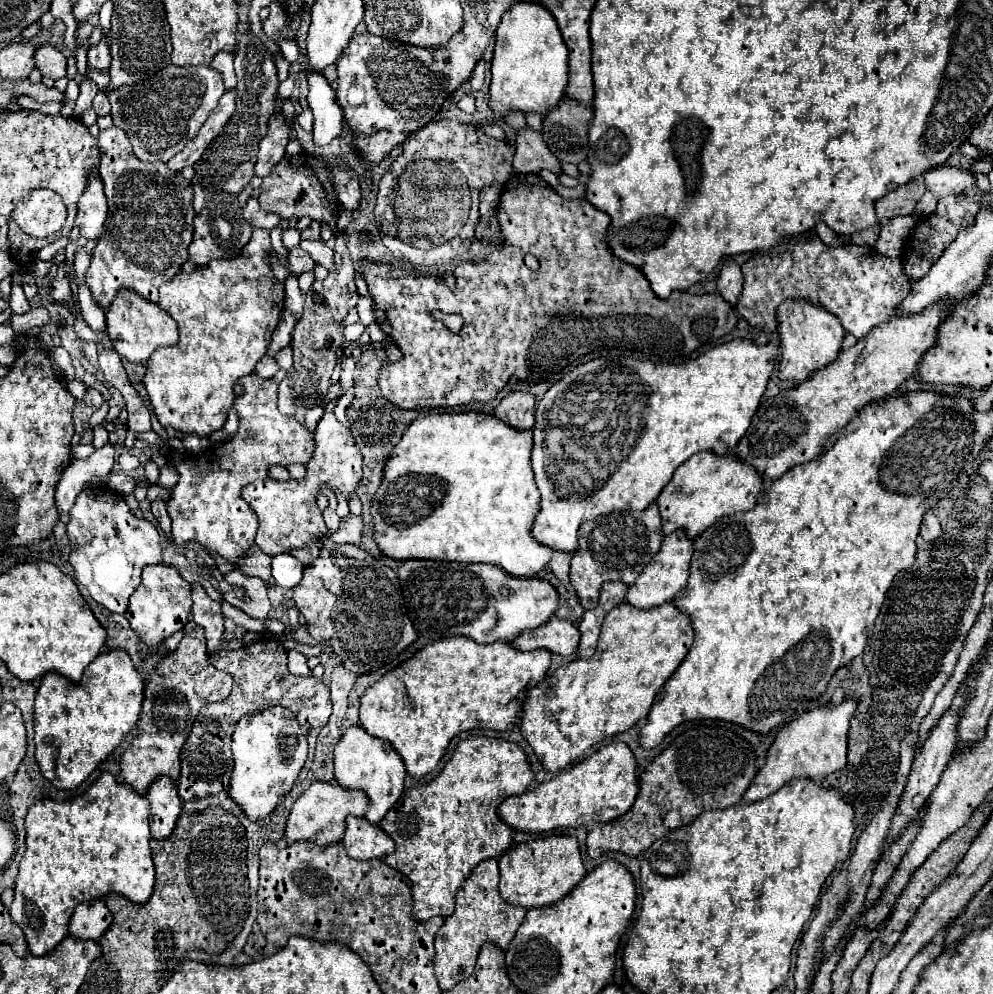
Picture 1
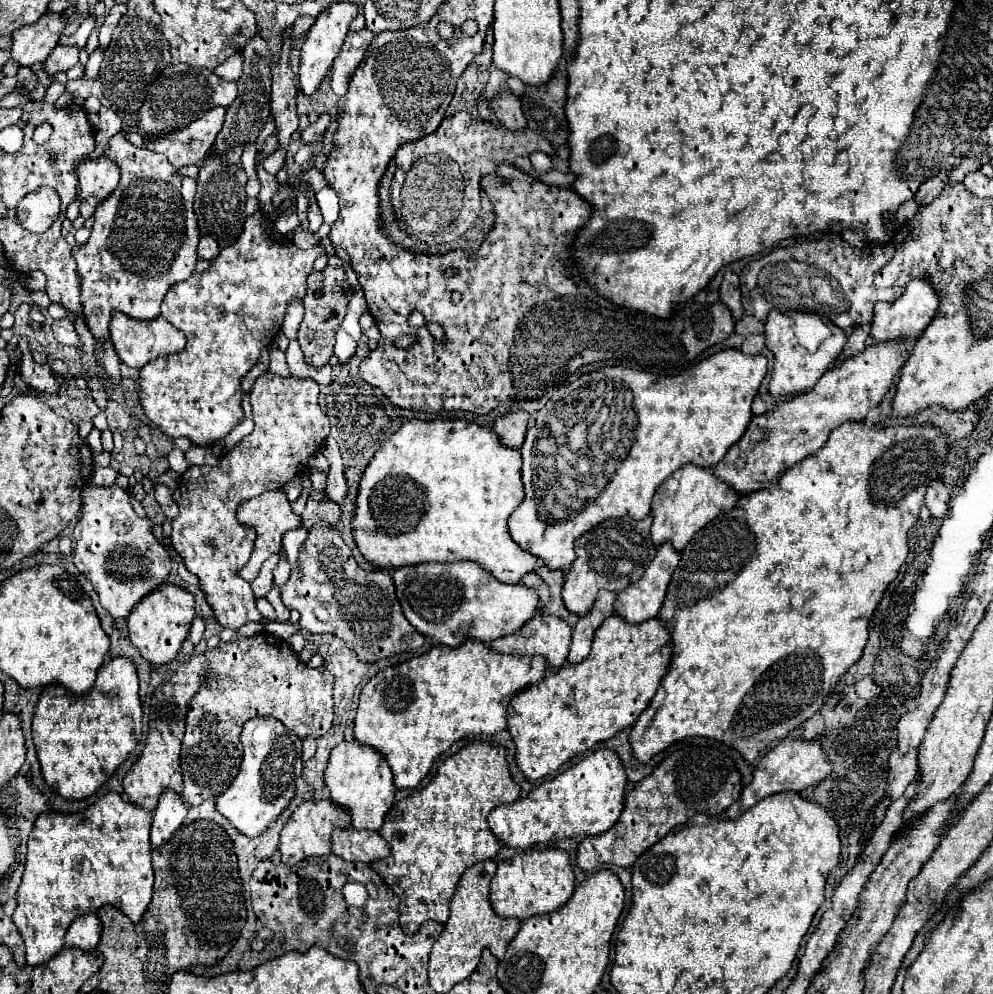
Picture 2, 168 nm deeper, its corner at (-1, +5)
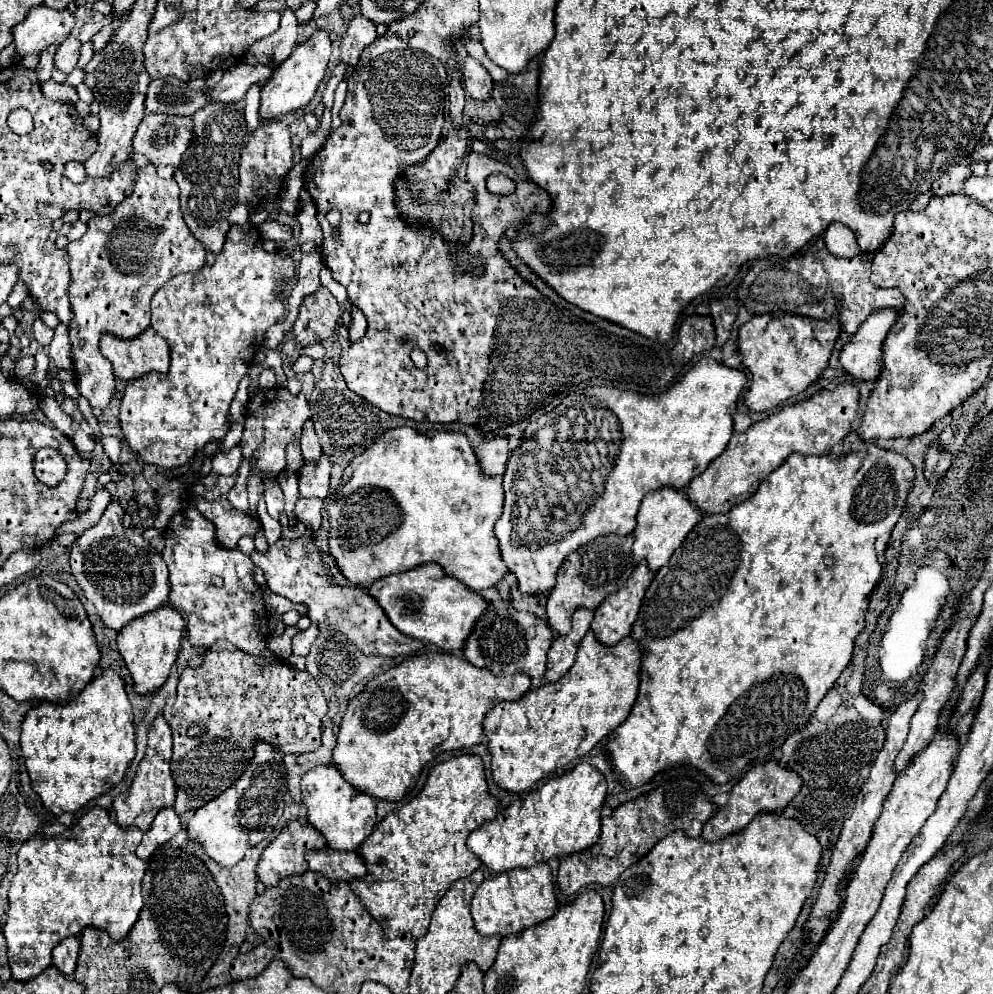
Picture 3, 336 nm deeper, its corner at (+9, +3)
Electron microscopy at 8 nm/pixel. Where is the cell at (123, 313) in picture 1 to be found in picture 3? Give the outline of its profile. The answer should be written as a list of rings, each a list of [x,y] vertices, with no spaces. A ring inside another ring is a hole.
[[[152,327],[134,339],[104,333],[100,351],[112,363],[114,375],[124,381],[138,379],[148,371],[166,373],[170,367],[170,345]]]

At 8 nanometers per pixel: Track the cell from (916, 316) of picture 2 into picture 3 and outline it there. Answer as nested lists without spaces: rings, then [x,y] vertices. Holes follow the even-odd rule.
[[[876,309],[856,331],[840,353],[842,367],[854,379],[878,379],[882,369],[882,345],[888,331],[902,317],[902,309]]]

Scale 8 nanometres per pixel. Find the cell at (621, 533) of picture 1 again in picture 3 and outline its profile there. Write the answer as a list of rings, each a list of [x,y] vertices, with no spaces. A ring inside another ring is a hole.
[[[634,533],[626,537],[616,537],[614,535],[604,535],[598,537],[596,541],[582,545],[574,553],[570,553],[564,561],[564,565],[558,571],[558,579],[554,589],[548,593],[548,625],[556,633],[568,633],[572,627],[572,613],[584,605],[588,609],[596,609],[608,595],[616,593],[618,589],[624,587],[628,581],[630,573],[634,567],[630,565],[630,553],[632,553],[632,543],[634,543]]]

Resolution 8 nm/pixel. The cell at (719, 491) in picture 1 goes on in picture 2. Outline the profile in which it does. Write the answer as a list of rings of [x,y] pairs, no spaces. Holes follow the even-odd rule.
[[[694,465],[680,467],[672,473],[664,485],[660,485],[652,499],[652,543],[658,547],[666,541],[672,543],[676,551],[682,551],[686,543],[706,525],[710,519],[718,517],[722,511],[728,511],[738,501],[738,495],[730,495],[724,483],[714,479],[712,469],[700,469]]]

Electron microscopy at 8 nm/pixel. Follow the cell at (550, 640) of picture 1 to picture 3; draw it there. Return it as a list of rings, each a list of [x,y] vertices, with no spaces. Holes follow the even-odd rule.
[[[496,587],[486,589],[480,595],[492,601],[492,609],[480,617],[474,631],[470,633],[464,647],[464,657],[476,667],[490,669],[494,675],[512,675],[522,671],[530,677],[542,677],[546,673],[546,653],[554,639],[548,623],[536,615],[514,611],[504,599],[500,599]]]

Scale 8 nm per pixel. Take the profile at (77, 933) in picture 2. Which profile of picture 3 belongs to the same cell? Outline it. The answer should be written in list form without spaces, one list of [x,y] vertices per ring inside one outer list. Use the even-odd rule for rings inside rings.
[[[68,937],[60,941],[52,951],[52,965],[70,977],[76,971],[78,951],[80,951],[80,937]]]

